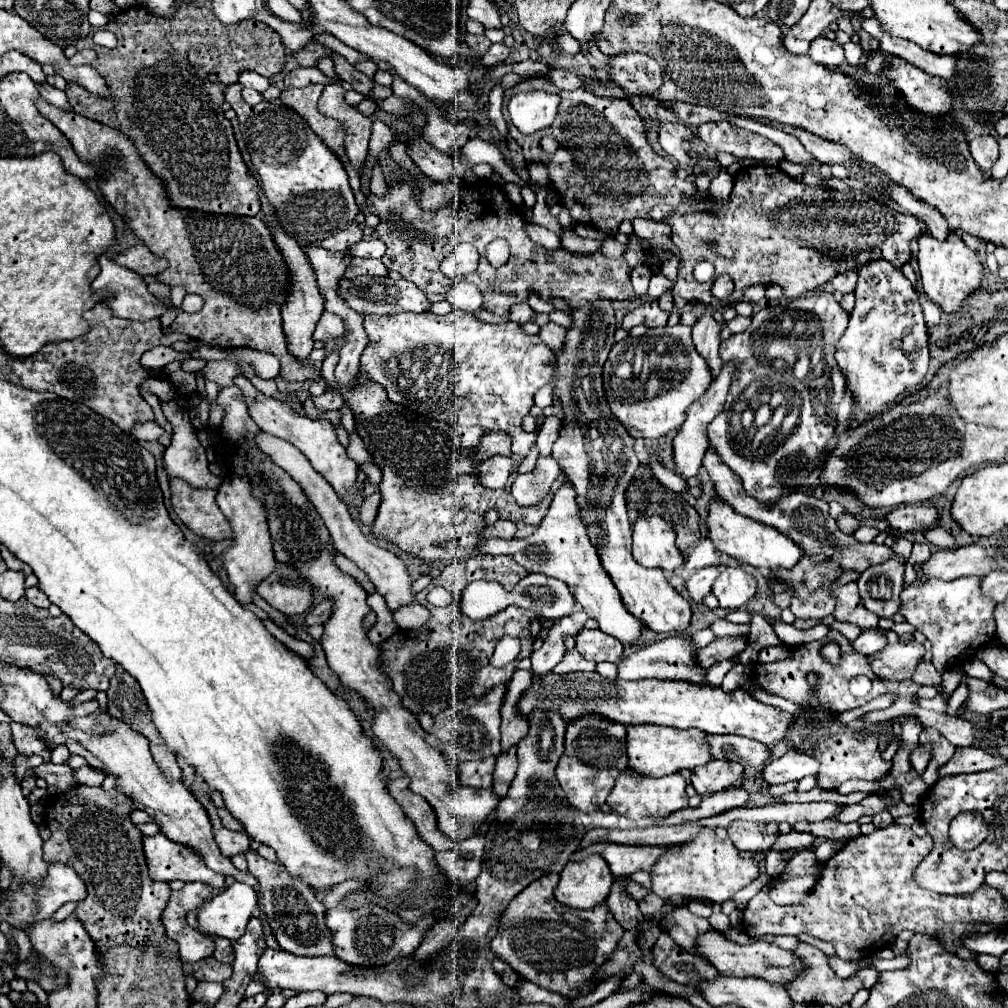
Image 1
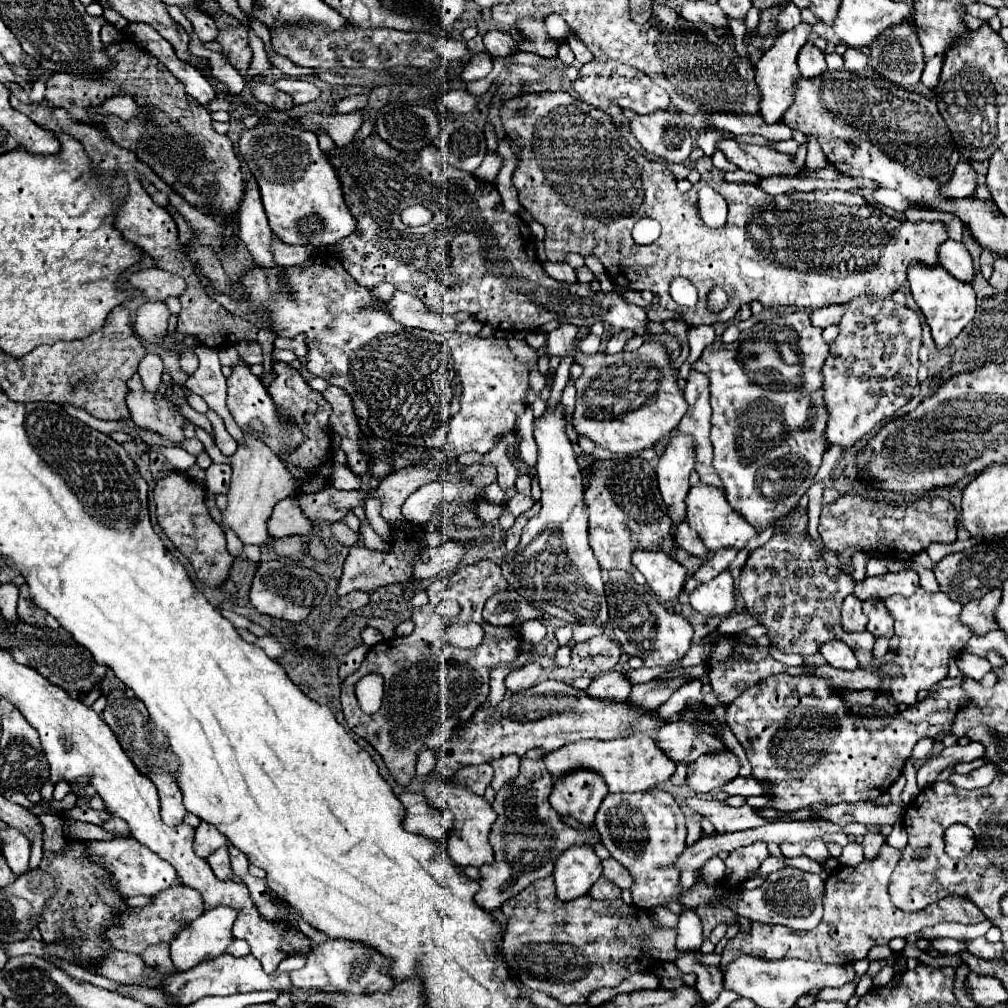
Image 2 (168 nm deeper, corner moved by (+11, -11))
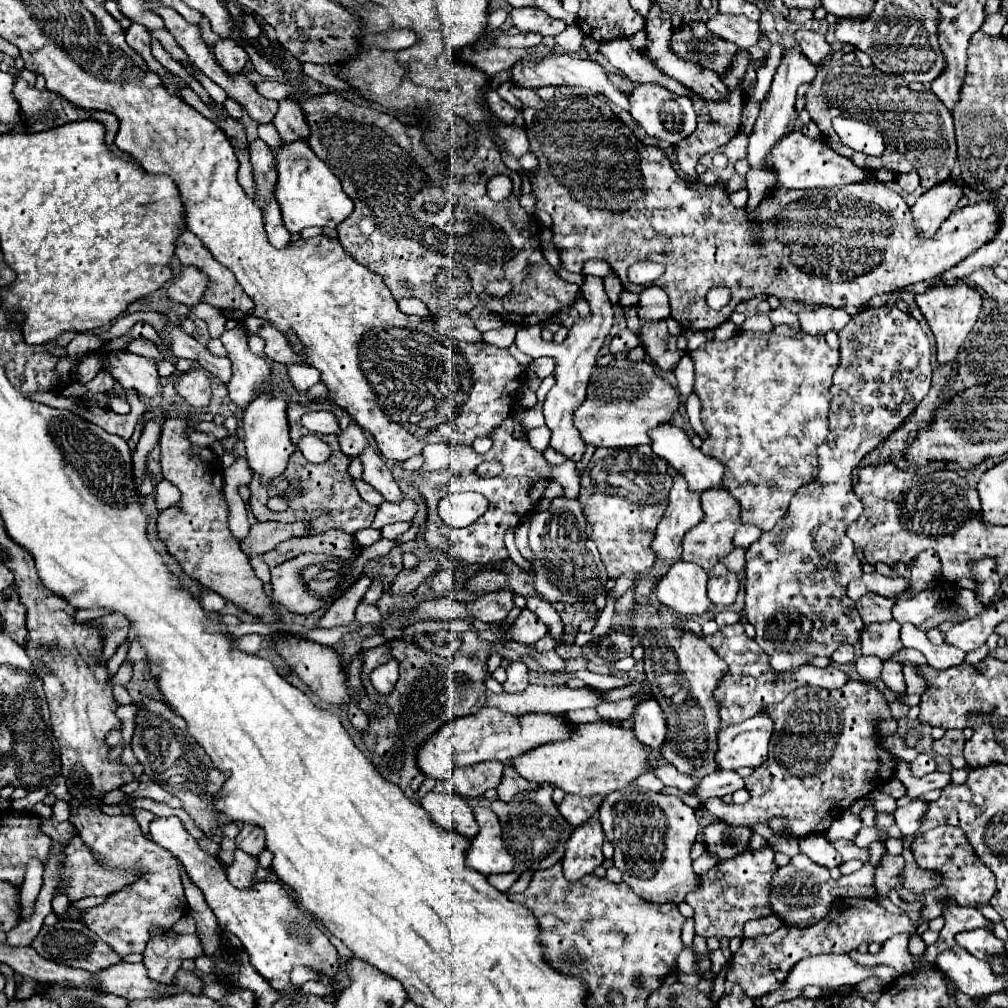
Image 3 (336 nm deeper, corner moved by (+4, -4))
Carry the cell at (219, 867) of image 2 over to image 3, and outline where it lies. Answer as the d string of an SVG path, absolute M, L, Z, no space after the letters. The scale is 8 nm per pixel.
M234 850L234 862L226 866L226 876L234 886L248 888L254 882L256 868L258 868L258 860L254 856L248 856L242 850Z

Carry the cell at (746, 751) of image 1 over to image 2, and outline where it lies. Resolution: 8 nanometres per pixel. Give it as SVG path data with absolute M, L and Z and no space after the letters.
M687 721L665 723L665 727L657 729L655 739L661 751L665 751L665 755L669 755L669 759L673 759L675 763L693 763L703 753L715 753L725 749L721 741L711 737L709 733L699 731Z

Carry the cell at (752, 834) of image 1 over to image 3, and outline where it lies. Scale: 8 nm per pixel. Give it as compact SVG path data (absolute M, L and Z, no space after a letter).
M770 846L754 852L748 850L716 864L708 874L702 876L702 886L686 896L686 902L694 908L696 934L704 938L742 936L742 928L748 920L770 916L772 908L768 902L768 884L776 868L778 866L774 862L774 852Z

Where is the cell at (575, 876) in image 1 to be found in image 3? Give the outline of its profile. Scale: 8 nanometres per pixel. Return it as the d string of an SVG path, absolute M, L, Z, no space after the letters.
M588 820L574 830L566 842L566 854L562 858L562 870L566 880L578 882L580 878L592 874L604 862L602 854L604 832L598 820Z

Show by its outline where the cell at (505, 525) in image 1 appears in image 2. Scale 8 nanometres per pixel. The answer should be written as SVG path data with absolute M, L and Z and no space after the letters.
M443 543L433 549L427 547L417 557L417 567L413 567L413 579L429 579L439 573L455 571L467 551L469 547L461 547L461 543Z

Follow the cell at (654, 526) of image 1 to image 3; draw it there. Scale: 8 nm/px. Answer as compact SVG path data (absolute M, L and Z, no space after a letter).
M678 560L670 566L666 576L662 576L656 596L660 604L672 608L678 614L704 614L710 606L706 582L708 574L698 564Z

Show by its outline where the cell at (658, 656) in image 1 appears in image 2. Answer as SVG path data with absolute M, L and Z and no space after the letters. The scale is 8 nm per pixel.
M609 671L605 675L599 675L591 681L591 685L585 689L585 693L593 699L605 699L609 703L625 701L631 693L631 683L623 675L623 671Z

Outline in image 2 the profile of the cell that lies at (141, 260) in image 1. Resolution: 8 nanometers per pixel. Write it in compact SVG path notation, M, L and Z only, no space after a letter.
M143 269L129 277L131 285L149 297L149 301L165 301L167 297L183 295L187 283L179 275L167 273L163 269Z

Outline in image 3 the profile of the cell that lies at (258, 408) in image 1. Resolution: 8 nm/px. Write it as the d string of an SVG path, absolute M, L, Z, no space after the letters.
M242 328L226 330L220 336L224 348L228 350L228 358L232 360L232 378L228 382L230 400L238 408L248 408L248 404L264 394L272 392L270 384L270 366L264 358L252 354L246 344L246 332Z

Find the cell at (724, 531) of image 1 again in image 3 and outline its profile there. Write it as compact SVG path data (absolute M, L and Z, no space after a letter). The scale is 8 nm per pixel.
M662 424L660 428L654 428L650 432L652 438L652 452L656 452L656 456L662 456L668 460L668 464L672 464L680 474L684 474L684 480L688 482L690 492L706 492L712 488L726 488L724 480L726 480L726 466L720 464L716 458L710 458L706 454L702 454L700 450L696 450L690 444L690 438L676 426L672 424Z

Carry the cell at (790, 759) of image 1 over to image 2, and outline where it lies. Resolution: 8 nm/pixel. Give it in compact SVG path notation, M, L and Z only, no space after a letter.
M737 777L731 783L725 783L721 789L727 795L741 795L741 797L751 797L751 795L765 795L769 787L761 781L755 781L753 777Z

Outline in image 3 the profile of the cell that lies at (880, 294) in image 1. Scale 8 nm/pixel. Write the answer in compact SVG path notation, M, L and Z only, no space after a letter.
M866 308L850 318L850 322L838 332L840 336L840 364L834 372L830 386L832 402L828 424L828 438L818 446L820 472L818 478L802 486L790 502L786 516L746 550L746 618L756 628L756 642L770 656L770 664L776 672L788 672L800 664L806 664L810 656L832 656L840 644L860 642L864 622L860 620L854 602L846 596L846 586L862 578L862 566L854 552L852 540L846 536L848 522L856 520L862 512L860 500L852 492L852 468L872 452L884 438L890 436L930 390L930 340L920 322L900 308Z

